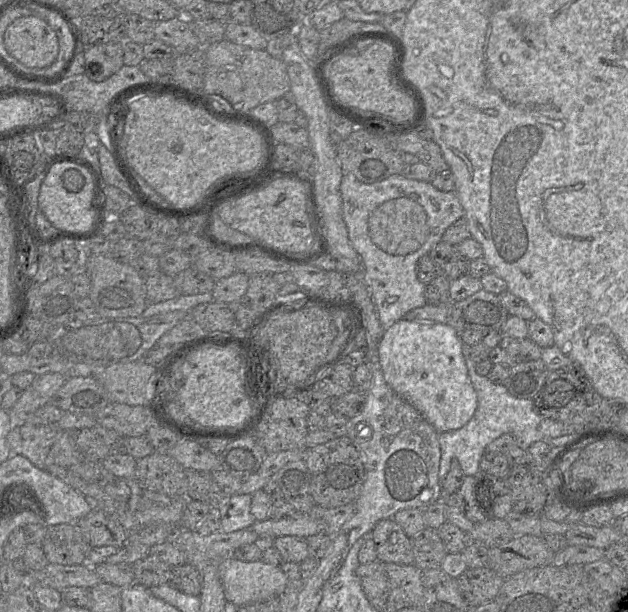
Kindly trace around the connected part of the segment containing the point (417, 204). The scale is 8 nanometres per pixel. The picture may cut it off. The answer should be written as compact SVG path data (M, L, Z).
M344 174L340 183L340 194L342 199L343 220L347 228L349 240L358 253L363 265L363 282L370 291L371 299L375 305L381 324L384 328L389 327L393 323L403 319L411 310L423 307L427 304L425 298L425 285L417 277L418 262L422 257L429 255L432 248L442 241L445 231L463 217L463 208L455 191L441 191L434 187L431 182L408 179L402 174L392 175L387 179L372 184L360 182L351 174Z

